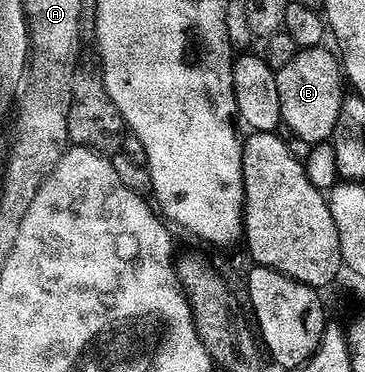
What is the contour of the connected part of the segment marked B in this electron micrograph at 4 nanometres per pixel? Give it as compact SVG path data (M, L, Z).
M324 45L298 49L291 64L276 71L284 129L289 129L306 144L328 143L332 139L341 113L341 103L347 95L347 79L341 59L332 49L325 49Z

